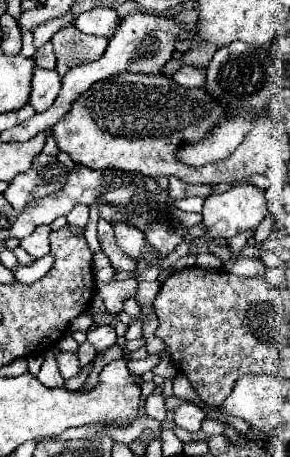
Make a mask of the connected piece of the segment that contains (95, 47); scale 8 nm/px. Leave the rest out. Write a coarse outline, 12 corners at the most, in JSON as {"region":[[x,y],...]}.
{"region":[[75,26],[51,38],[59,76],[101,58],[109,40]]}

